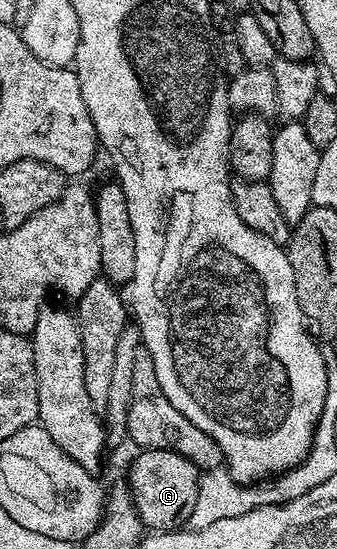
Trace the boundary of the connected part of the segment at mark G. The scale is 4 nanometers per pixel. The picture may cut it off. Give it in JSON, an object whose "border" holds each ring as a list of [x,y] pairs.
{"border":[[[139,450],[131,462],[131,475],[125,478],[131,488],[137,512],[151,532],[174,532],[186,527],[197,505],[199,471],[185,456],[168,450]]]}

